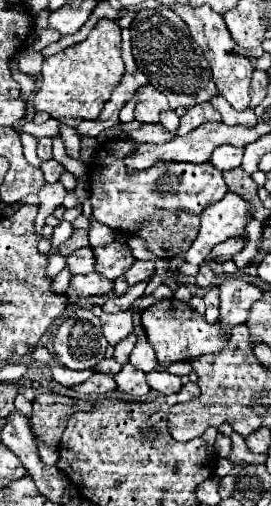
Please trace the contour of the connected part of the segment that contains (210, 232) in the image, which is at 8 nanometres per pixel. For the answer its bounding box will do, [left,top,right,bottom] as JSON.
[185,193,253,265]

